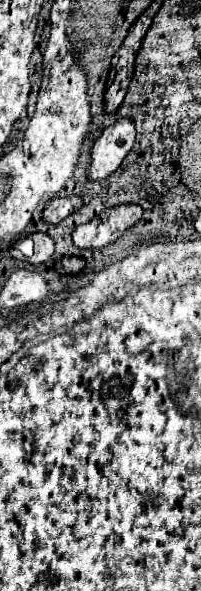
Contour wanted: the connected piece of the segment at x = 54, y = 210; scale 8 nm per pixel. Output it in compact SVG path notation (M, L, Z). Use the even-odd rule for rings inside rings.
M70 195L70 197L56 197L52 201L46 203L46 209L44 209L44 219L50 221L50 223L58 223L62 221L64 217L68 217L70 213L78 211L82 207L82 197L78 195Z

